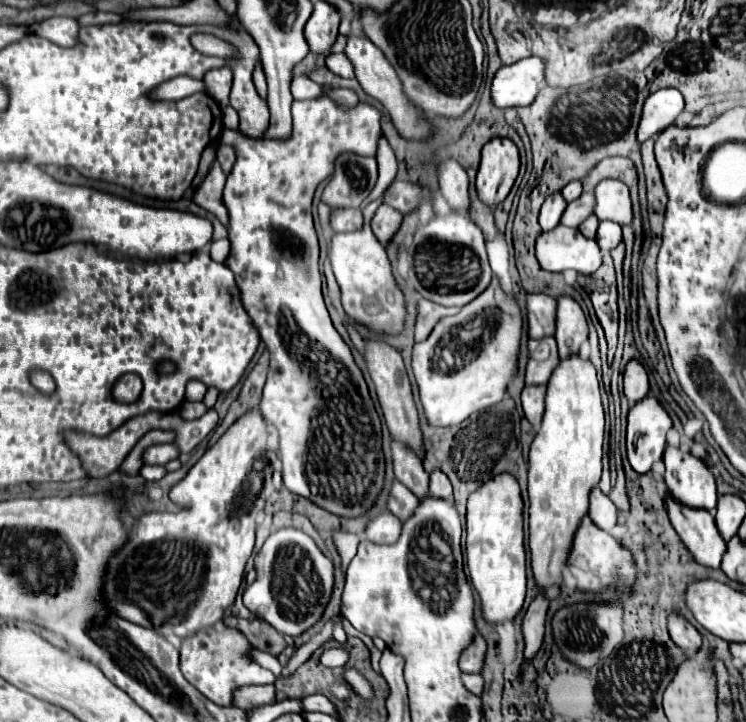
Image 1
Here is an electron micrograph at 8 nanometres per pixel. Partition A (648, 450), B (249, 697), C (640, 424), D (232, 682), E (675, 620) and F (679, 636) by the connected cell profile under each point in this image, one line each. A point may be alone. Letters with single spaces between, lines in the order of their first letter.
A C
B
D
E F

